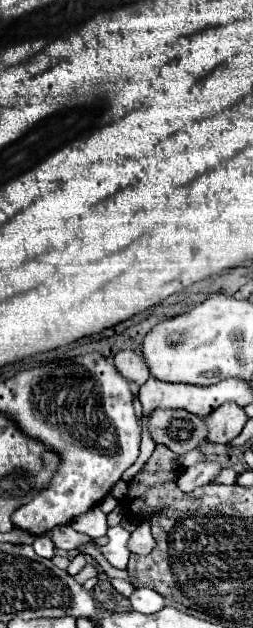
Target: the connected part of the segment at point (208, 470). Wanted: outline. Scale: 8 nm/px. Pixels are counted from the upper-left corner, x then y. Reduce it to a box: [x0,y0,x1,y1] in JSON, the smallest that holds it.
[179,462,223,492]

